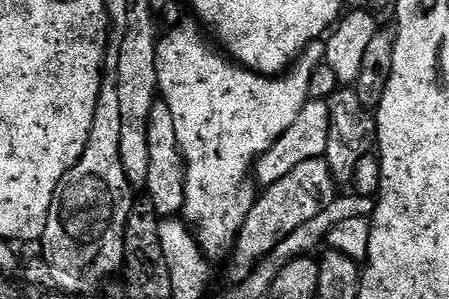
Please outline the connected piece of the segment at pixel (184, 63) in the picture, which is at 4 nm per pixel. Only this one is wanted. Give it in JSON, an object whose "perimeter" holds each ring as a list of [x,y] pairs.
{"perimeter":[[[196,18],[173,27],[157,41],[157,90],[159,99],[171,109],[175,119],[175,132],[181,155],[185,159],[186,199],[183,210],[184,222],[195,232],[198,245],[207,260],[224,260],[233,250],[243,221],[251,213],[255,198],[251,172],[261,156],[295,125],[295,117],[303,113],[310,101],[311,73],[325,61],[325,44],[318,41],[305,48],[296,63],[284,72],[283,77],[257,75],[240,63],[234,63],[216,46],[209,47],[206,32]]]}

